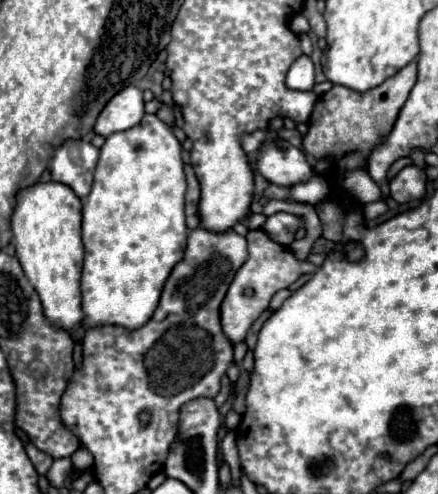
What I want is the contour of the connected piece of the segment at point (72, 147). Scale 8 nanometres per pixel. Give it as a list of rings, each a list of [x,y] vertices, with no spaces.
[[[67,140],[55,150],[49,170],[55,182],[63,182],[71,186],[79,198],[87,198],[93,184],[97,158],[99,150],[93,144],[85,140]]]

